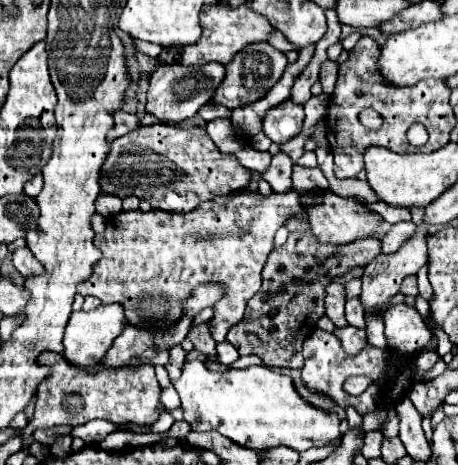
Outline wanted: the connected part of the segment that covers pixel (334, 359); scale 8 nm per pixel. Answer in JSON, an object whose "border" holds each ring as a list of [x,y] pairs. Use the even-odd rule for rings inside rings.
{"border":[[[313,330],[305,342],[303,342],[303,356],[305,356],[305,364],[301,368],[301,378],[303,382],[313,388],[313,390],[319,390],[319,392],[325,392],[329,394],[331,398],[335,398],[343,408],[347,406],[353,406],[357,408],[357,412],[361,416],[365,416],[367,412],[373,412],[375,408],[383,406],[385,402],[395,402],[399,400],[407,388],[411,386],[413,382],[413,372],[407,364],[403,364],[403,360],[393,354],[393,352],[385,352],[367,344],[357,356],[347,356],[341,348],[341,342],[337,340],[337,336],[333,336],[331,332],[323,332],[323,330]],[[351,376],[367,376],[371,378],[371,386],[361,394],[361,396],[351,396],[343,390],[343,382]],[[379,376],[385,376],[387,378],[387,386],[385,386],[385,396],[381,396],[381,390],[375,386],[375,380]]]}

